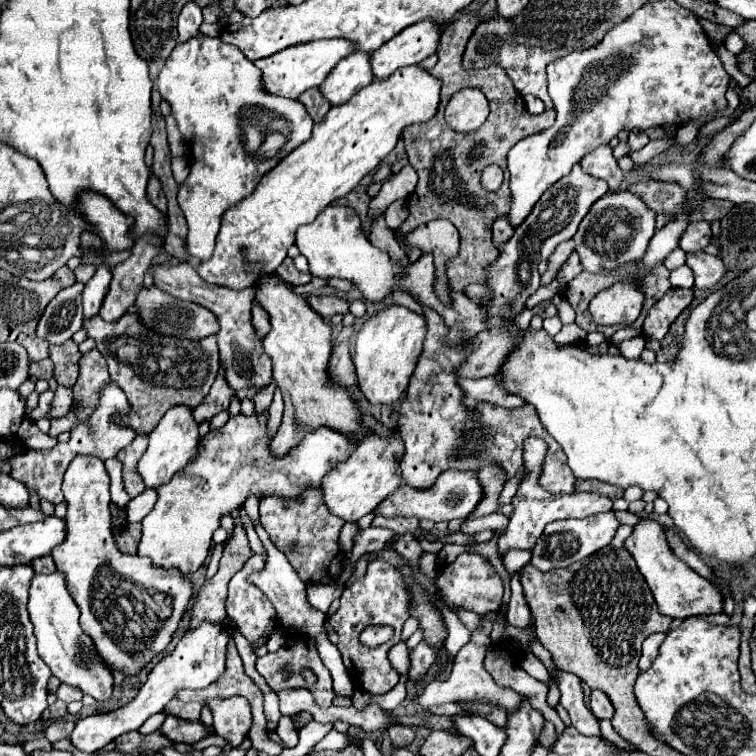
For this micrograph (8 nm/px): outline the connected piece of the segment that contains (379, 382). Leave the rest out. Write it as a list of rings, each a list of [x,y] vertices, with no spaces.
[[[391,304],[367,318],[355,336],[355,372],[363,396],[373,404],[393,404],[409,386],[409,378],[423,352],[427,320],[405,306]]]

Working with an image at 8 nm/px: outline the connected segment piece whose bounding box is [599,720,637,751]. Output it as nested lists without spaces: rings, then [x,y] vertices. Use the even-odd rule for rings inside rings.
[[[601,720],[599,723],[600,723],[600,730],[604,738],[615,743],[621,749],[627,751],[637,750],[637,748],[629,744],[627,741],[621,738],[619,734],[615,732],[610,720]]]

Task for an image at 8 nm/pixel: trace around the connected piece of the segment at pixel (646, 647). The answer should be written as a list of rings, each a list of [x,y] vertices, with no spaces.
[[[655,632],[655,634],[651,634],[651,636],[647,636],[643,640],[643,656],[639,660],[639,668],[641,670],[647,670],[651,666],[651,662],[659,654],[659,646],[661,646],[663,640],[665,640],[665,634],[663,632]]]

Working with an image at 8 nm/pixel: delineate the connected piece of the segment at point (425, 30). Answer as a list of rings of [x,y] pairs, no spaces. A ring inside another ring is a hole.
[[[427,18],[407,26],[403,32],[399,32],[399,36],[393,36],[387,44],[383,44],[383,48],[377,48],[373,52],[371,68],[375,78],[383,80],[393,70],[407,64],[419,64],[429,54],[437,52],[443,28],[445,24]]]

